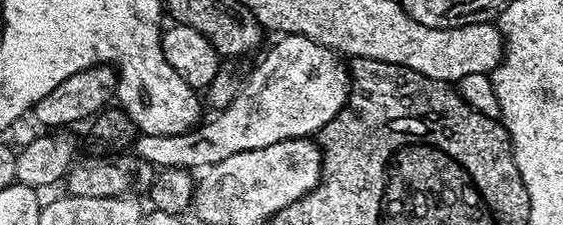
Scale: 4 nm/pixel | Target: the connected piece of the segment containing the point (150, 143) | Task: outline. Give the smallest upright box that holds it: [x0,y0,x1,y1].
[136,35,351,170]

